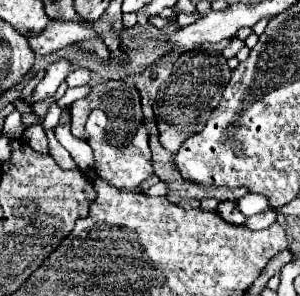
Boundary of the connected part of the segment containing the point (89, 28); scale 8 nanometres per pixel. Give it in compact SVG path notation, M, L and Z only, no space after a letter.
M52 20L52 24L38 36L28 38L30 48L36 54L52 54L60 48L66 48L68 44L80 42L82 38L92 38L98 36L92 24L76 24L76 22L58 22Z

